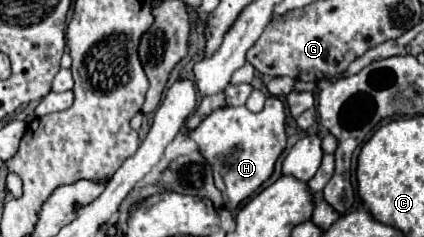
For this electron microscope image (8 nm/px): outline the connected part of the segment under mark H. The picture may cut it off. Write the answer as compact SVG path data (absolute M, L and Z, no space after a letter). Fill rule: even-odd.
M270 96L266 100L264 110L258 112L258 114L250 112L246 106L218 108L210 116L206 116L196 130L188 132L188 136L192 140L196 140L196 144L200 146L200 152L204 154L204 158L208 162L212 162L216 186L218 186L218 178L224 180L224 186L226 186L224 198L226 198L226 204L228 204L230 210L236 210L240 206L240 202L244 202L250 194L254 194L272 176L274 164L280 158L280 154L284 152L284 148L286 148L286 130L284 130L284 126L286 126L286 108L284 108L284 102L280 98Z

